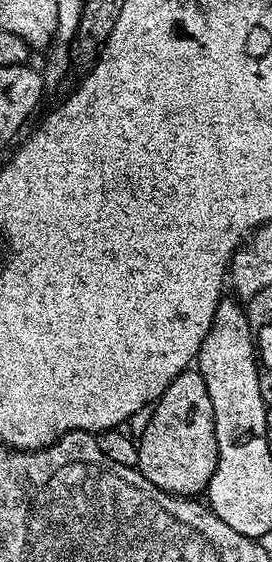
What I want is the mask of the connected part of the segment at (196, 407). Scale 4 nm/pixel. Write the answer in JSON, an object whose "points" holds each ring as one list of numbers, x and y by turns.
{"points":[[188,368,165,388,158,402,151,406,151,419,143,434,138,435,139,473,157,484,167,494,191,498,204,493,219,463,215,435,213,400,198,369]]}

